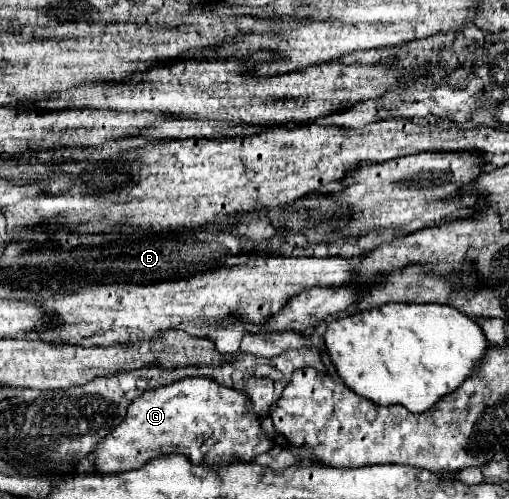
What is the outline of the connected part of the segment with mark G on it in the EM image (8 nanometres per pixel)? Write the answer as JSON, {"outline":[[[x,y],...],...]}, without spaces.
{"outline":[[[198,376],[182,378],[170,386],[160,386],[158,390],[138,396],[130,404],[126,420],[94,450],[94,466],[108,474],[124,472],[142,468],[150,458],[164,454],[184,454],[192,464],[206,462],[210,466],[222,466],[236,458],[250,462],[258,454],[268,452],[272,444],[274,436],[262,430],[260,418],[246,392]]]}

